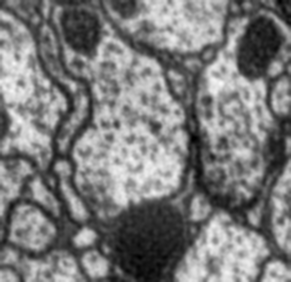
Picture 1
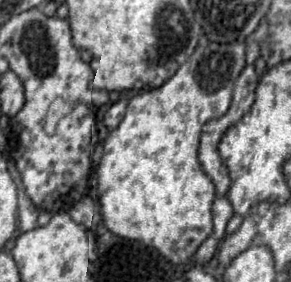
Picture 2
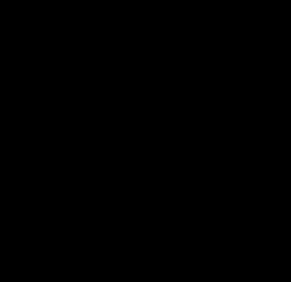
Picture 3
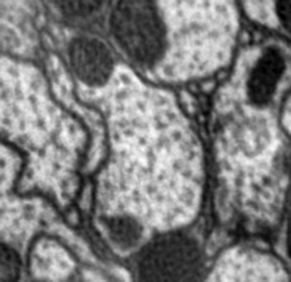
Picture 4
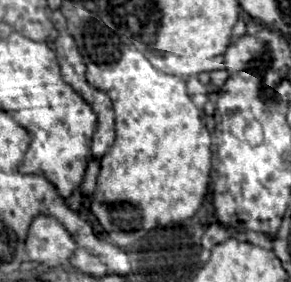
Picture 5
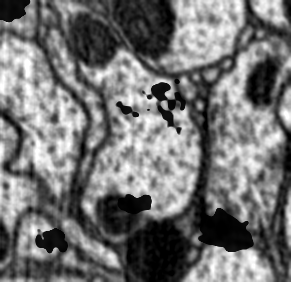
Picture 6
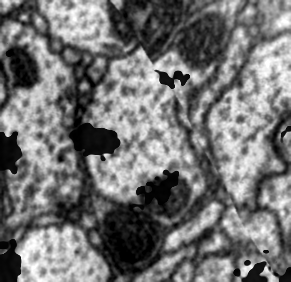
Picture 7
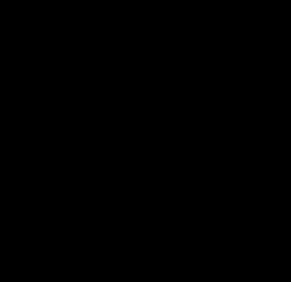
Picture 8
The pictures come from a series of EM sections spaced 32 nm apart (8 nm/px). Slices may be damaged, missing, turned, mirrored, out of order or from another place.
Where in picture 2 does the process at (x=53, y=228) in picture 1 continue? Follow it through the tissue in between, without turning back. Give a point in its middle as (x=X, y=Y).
(x=253, y=272)

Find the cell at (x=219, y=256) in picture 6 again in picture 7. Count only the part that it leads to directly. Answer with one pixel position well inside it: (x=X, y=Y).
(x=55, y=268)

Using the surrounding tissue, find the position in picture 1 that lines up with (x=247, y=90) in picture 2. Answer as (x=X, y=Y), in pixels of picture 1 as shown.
(x=45, y=46)

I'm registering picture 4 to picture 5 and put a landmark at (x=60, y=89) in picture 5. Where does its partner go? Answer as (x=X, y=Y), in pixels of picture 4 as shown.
(x=51, y=107)

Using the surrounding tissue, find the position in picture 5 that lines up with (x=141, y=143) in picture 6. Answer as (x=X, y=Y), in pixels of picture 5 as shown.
(x=150, y=146)

